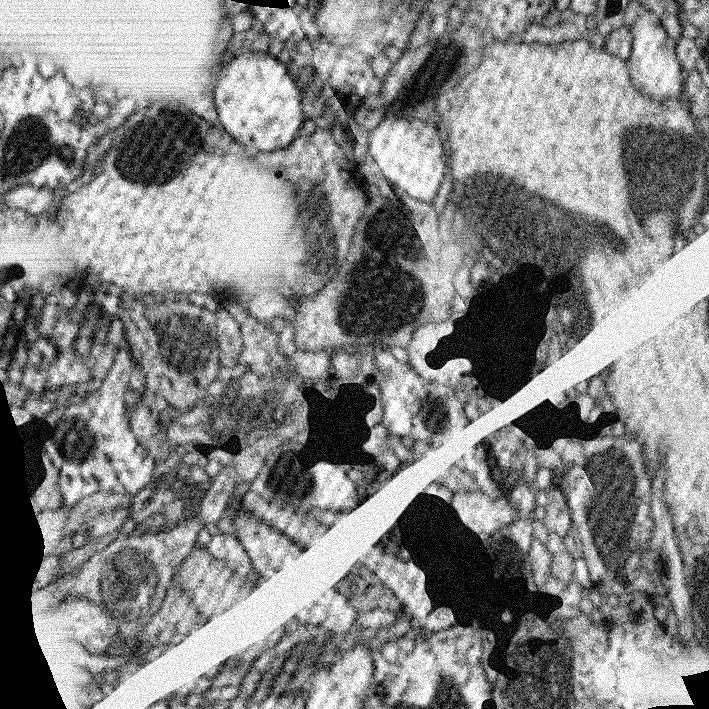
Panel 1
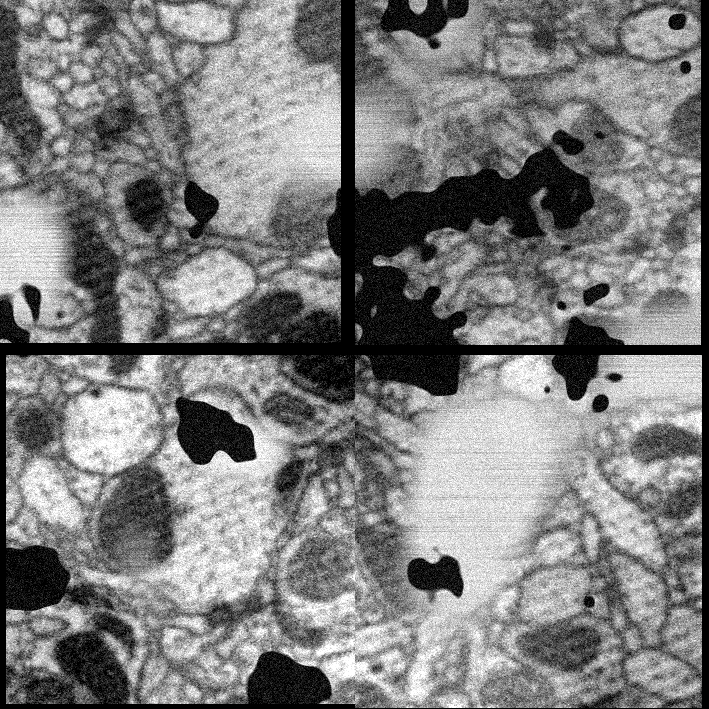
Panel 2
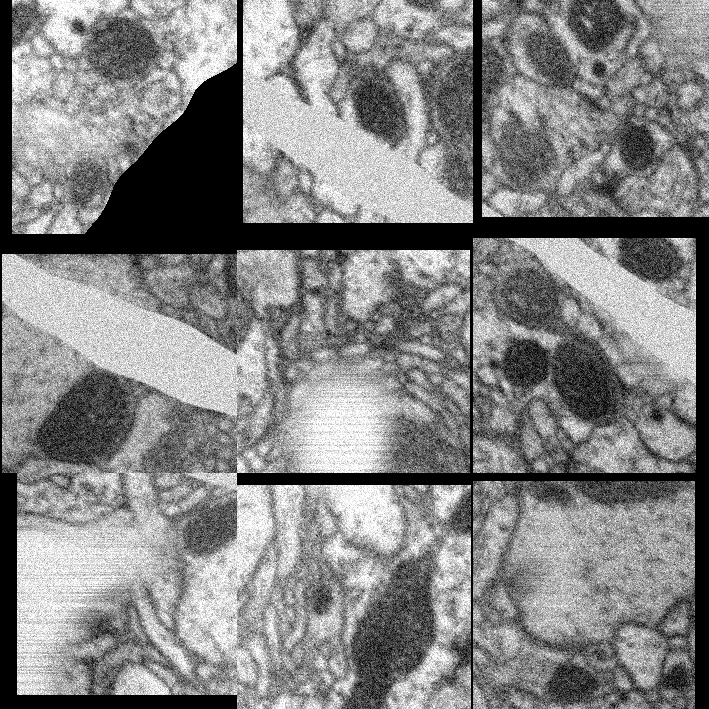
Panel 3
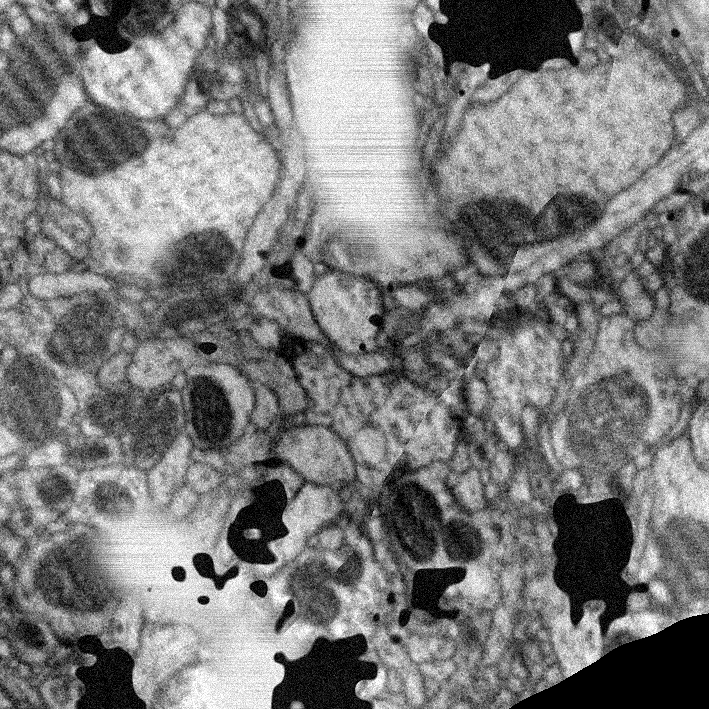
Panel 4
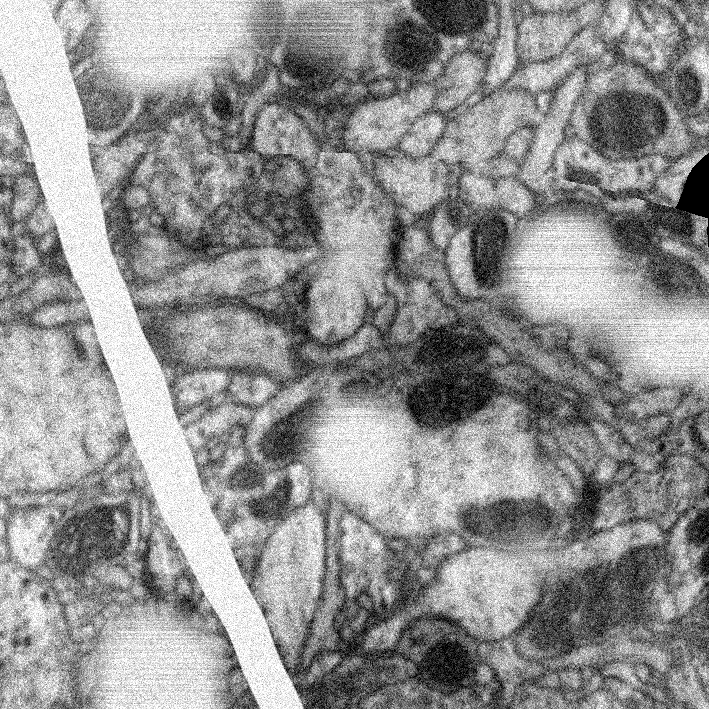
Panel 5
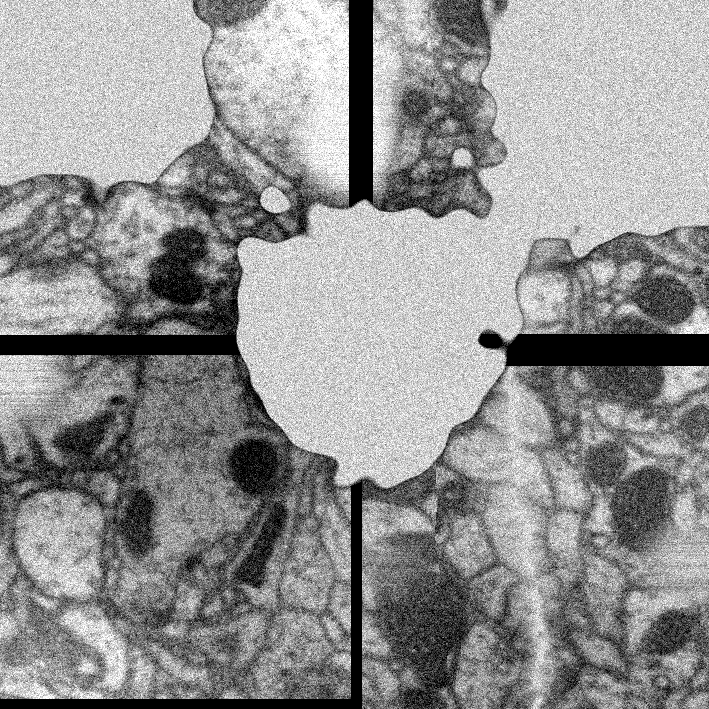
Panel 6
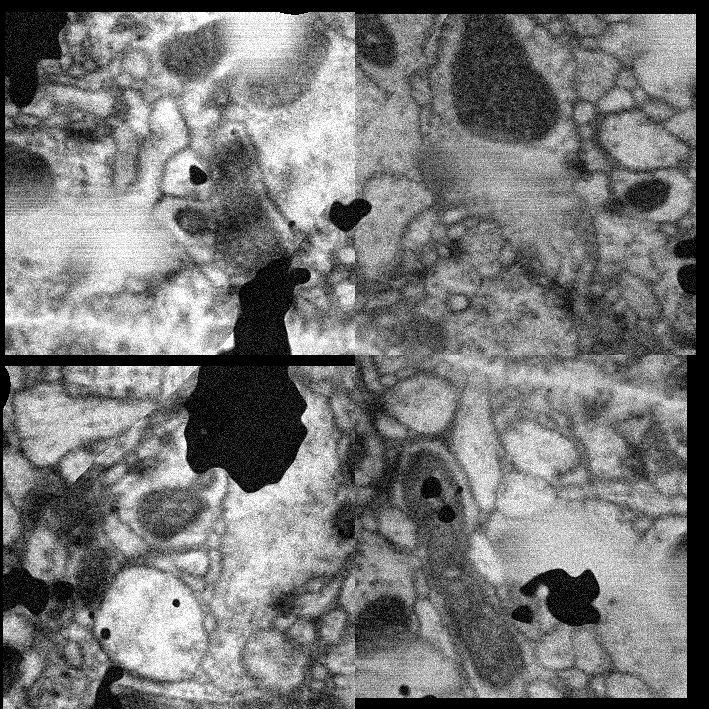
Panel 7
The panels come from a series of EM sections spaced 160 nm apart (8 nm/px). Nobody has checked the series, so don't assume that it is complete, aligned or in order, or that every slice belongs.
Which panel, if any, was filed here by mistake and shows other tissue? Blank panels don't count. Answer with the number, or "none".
none

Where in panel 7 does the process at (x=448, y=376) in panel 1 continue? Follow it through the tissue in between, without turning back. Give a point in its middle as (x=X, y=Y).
(x=426, y=405)

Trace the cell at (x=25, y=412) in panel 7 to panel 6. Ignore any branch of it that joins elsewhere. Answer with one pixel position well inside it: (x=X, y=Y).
(x=32, y=306)

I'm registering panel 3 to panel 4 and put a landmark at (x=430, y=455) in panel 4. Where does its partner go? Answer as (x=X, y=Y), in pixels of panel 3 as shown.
(x=592, y=439)

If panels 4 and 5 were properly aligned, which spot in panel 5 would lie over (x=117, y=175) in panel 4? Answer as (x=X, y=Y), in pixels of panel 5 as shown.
(x=511, y=495)

